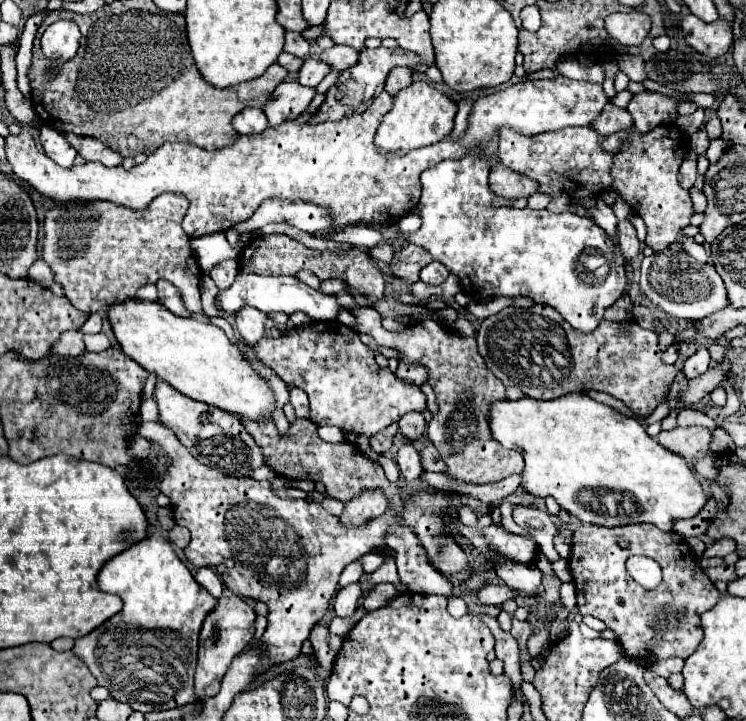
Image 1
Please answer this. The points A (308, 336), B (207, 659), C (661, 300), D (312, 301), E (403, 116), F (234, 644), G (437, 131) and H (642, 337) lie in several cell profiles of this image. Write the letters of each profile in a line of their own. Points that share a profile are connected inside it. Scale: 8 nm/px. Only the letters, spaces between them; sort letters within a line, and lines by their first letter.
A
B F
C
D
E G
H

